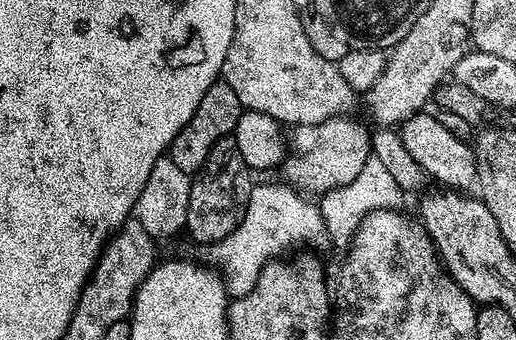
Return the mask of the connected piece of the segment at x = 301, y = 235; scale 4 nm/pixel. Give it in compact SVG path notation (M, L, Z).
M268 182L265 186L253 185L250 200L246 204L246 212L238 228L234 228L234 232L230 232L230 236L226 236L222 241L211 243L207 247L209 258L207 261L217 262L212 264L228 269L226 282L233 291L236 289L236 292L243 292L248 289L250 285L248 266L253 266L253 271L259 272L268 262L279 259L283 255L280 253L290 249L291 246L308 245L304 247L316 248L312 246L325 241L319 205L311 197L293 190L291 186L277 182Z

